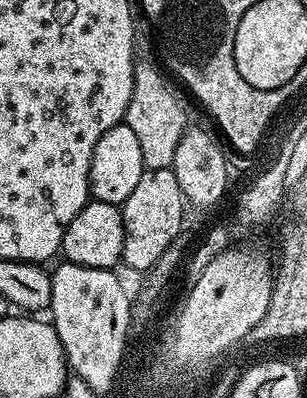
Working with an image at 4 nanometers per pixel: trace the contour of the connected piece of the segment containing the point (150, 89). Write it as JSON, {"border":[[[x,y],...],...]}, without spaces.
{"border":[[[141,63],[136,66],[135,92],[131,96],[124,122],[137,135],[146,170],[159,170],[172,166],[177,143],[186,133],[189,122],[187,122],[187,113],[181,107],[172,87],[164,75],[151,65]]]}

